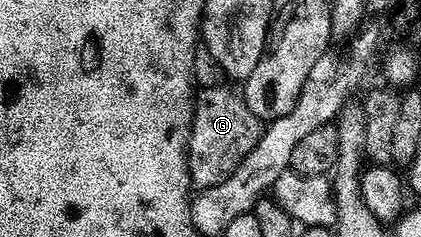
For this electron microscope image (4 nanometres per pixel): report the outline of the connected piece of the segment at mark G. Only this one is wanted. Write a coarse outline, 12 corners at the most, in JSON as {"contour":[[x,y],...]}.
{"contour":[[228,86],[195,93],[193,189],[228,177],[260,141],[261,121]]}

